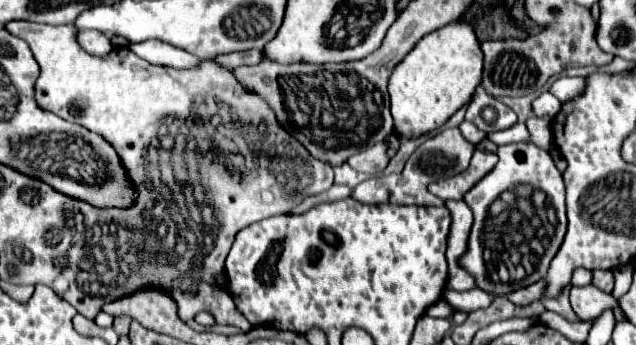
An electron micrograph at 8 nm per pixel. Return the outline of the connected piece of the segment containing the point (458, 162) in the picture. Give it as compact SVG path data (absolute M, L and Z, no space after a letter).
M443 129L441 133L429 137L423 145L423 149L417 149L409 159L407 159L407 169L405 175L401 175L401 183L405 183L405 195L401 199L395 199L399 205L443 205L443 201L427 191L427 185L439 179L453 177L461 171L467 169L471 155L475 151L475 145L471 145L459 129Z

